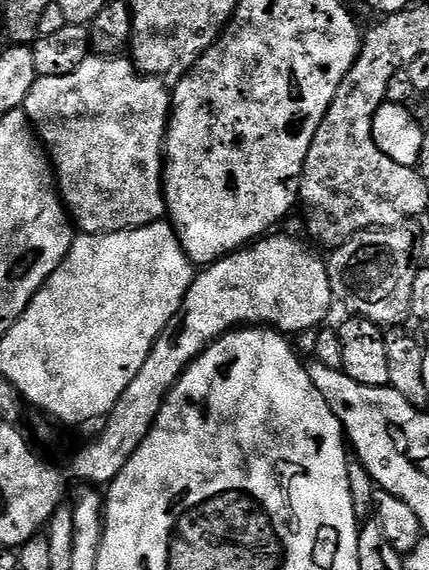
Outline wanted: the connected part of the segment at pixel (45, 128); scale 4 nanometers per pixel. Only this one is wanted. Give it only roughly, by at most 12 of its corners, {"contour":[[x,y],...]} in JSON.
{"contour":[[122,56],[24,111],[83,233],[167,215],[171,89]]}

